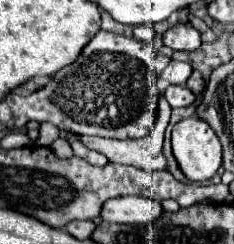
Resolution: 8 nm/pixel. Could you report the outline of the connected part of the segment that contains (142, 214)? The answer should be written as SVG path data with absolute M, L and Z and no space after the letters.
M139 196L111 198L101 208L103 222L115 224L149 224L161 214L161 204Z

